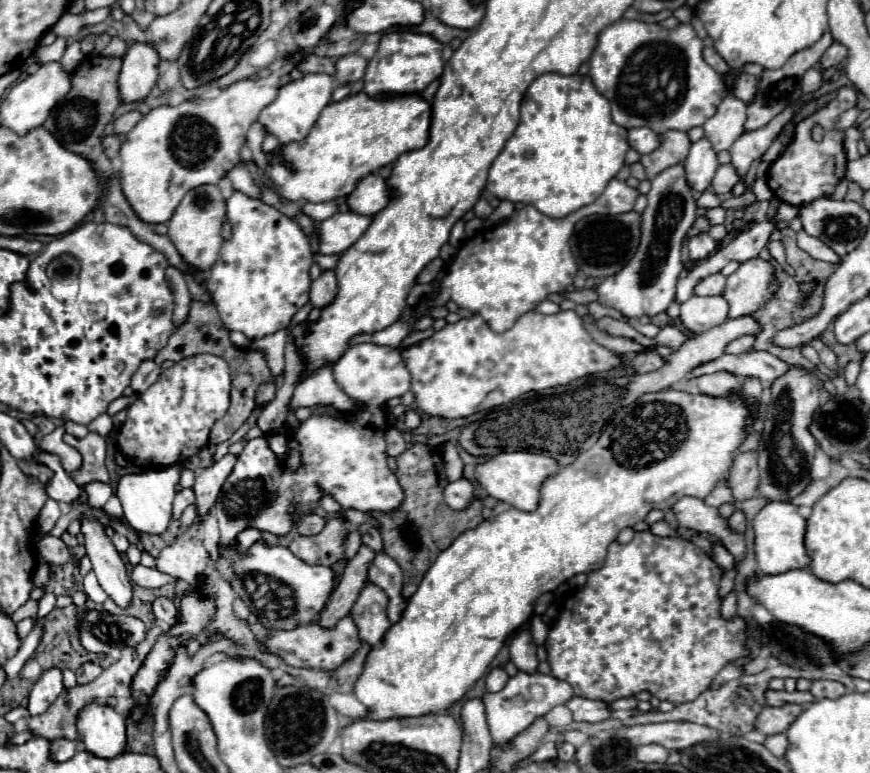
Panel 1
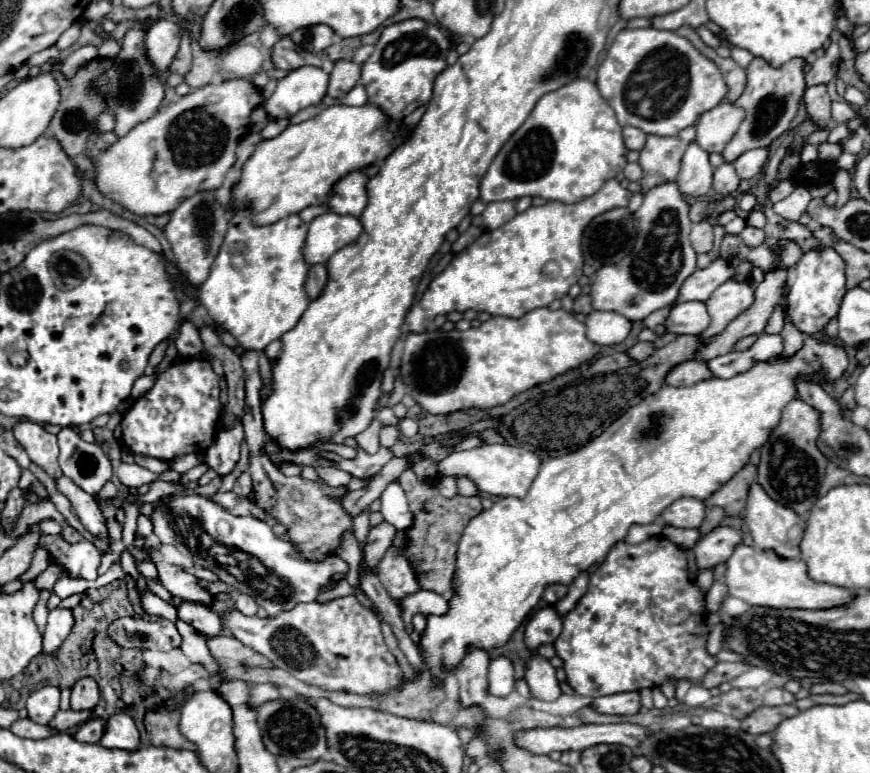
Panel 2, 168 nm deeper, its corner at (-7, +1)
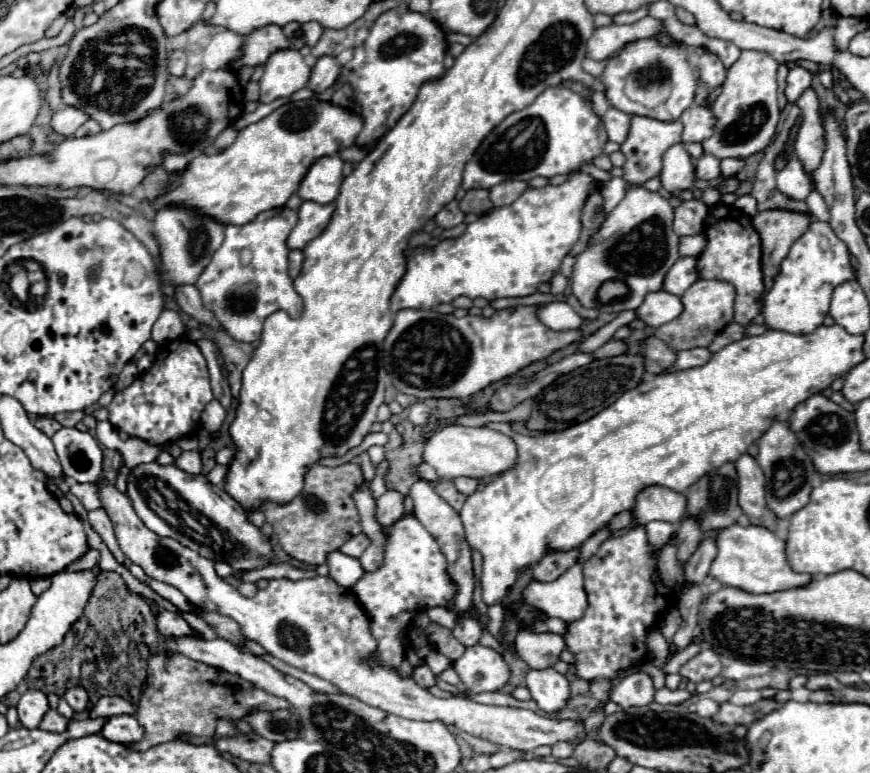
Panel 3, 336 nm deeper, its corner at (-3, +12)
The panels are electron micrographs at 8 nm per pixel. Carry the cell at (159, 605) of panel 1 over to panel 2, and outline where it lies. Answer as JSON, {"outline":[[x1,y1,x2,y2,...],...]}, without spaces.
{"outline":[[182,603,178,607,178,617,186,623,190,623,198,633,206,635,206,637,216,637,222,629,222,621,216,613,212,613,206,607,200,607,196,603]]}

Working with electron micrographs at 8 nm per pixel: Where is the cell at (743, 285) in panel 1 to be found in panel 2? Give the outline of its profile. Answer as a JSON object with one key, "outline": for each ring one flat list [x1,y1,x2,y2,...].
{"outline":[[726,281,722,283,706,301,706,309,710,315,710,325,700,333,702,343,710,343,718,333,726,329,730,321,734,321,740,313,744,313,754,299,752,283]]}

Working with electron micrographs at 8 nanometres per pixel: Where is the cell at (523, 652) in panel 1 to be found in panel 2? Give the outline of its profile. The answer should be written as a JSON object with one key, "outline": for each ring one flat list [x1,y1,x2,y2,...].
{"outline":[[530,655,526,661,526,683,532,697,540,701,556,701,562,695,556,669,540,655]]}

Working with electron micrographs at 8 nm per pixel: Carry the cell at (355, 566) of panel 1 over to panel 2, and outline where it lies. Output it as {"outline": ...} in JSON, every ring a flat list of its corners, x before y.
{"outline":[[382,521,380,525,370,529,368,535,368,543,364,547,364,555,366,555,366,565,374,571,374,567,378,565,378,561,384,557,386,549,392,547,396,539,396,527,392,527,390,523]]}

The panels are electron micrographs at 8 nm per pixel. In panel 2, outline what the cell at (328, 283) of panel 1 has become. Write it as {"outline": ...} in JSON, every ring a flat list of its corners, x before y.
{"outline":[[312,265,310,271,308,271,308,277,306,277,306,295,310,299,316,299,316,295,320,295,320,291,324,289,324,283,326,283,328,275,326,275,326,267,324,265]]}

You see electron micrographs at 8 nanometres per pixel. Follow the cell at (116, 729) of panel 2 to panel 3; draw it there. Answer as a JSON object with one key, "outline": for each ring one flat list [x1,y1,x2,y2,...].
{"outline":[[120,714,120,716,112,716,106,720,106,724,102,726,100,734,110,740,110,742,118,742,118,744,134,744,142,740,144,730,140,728,138,720,130,714]]}

